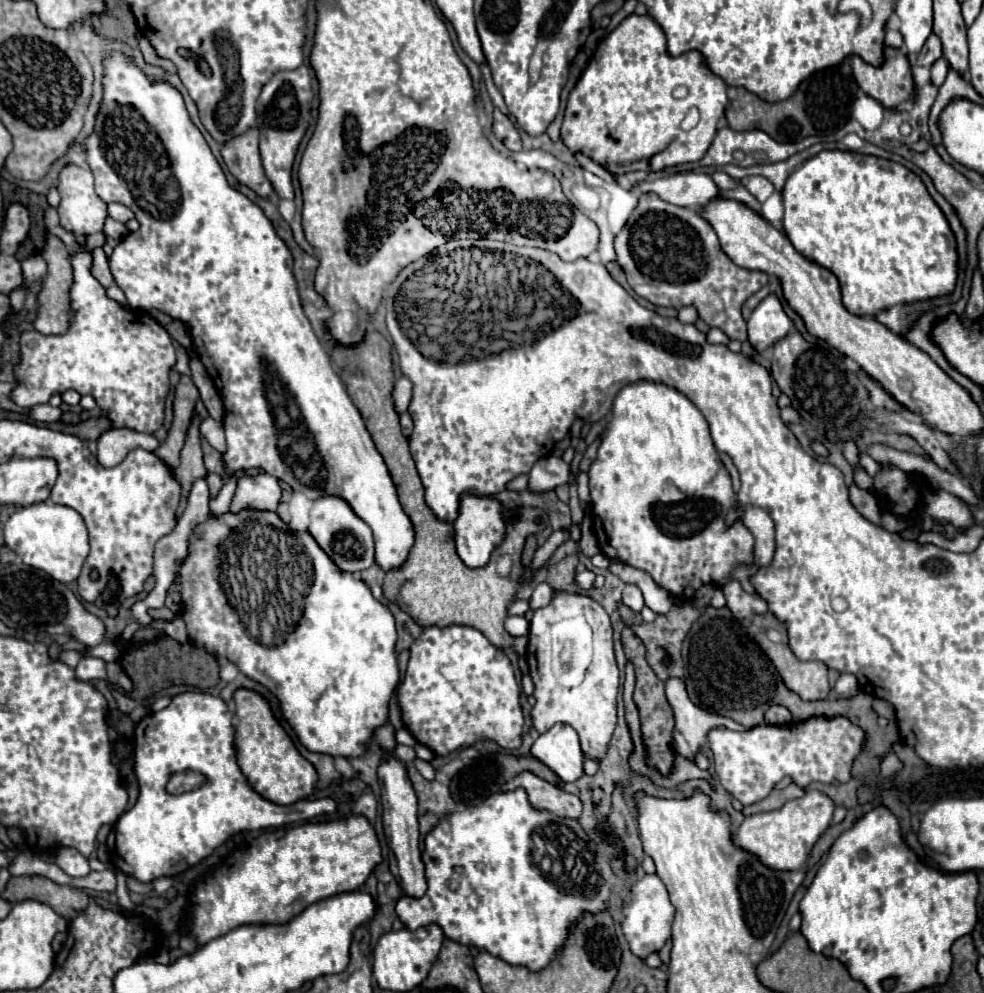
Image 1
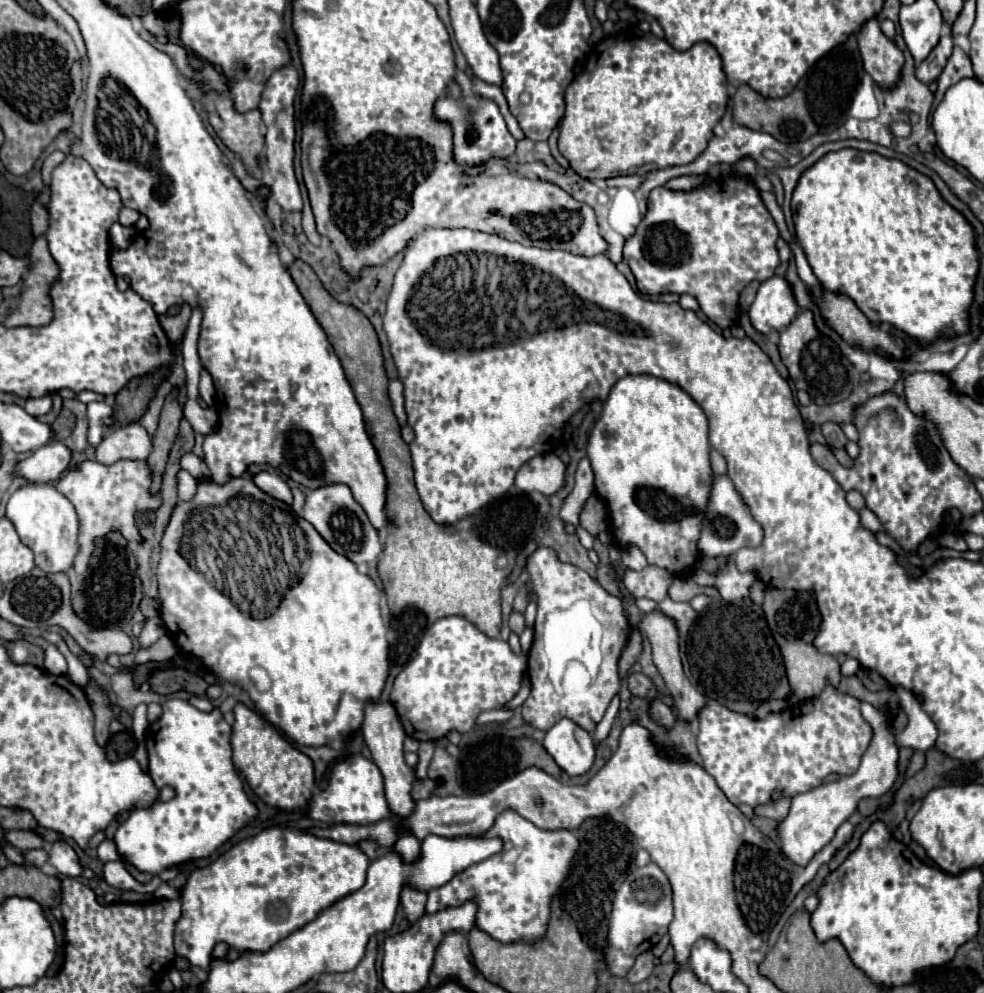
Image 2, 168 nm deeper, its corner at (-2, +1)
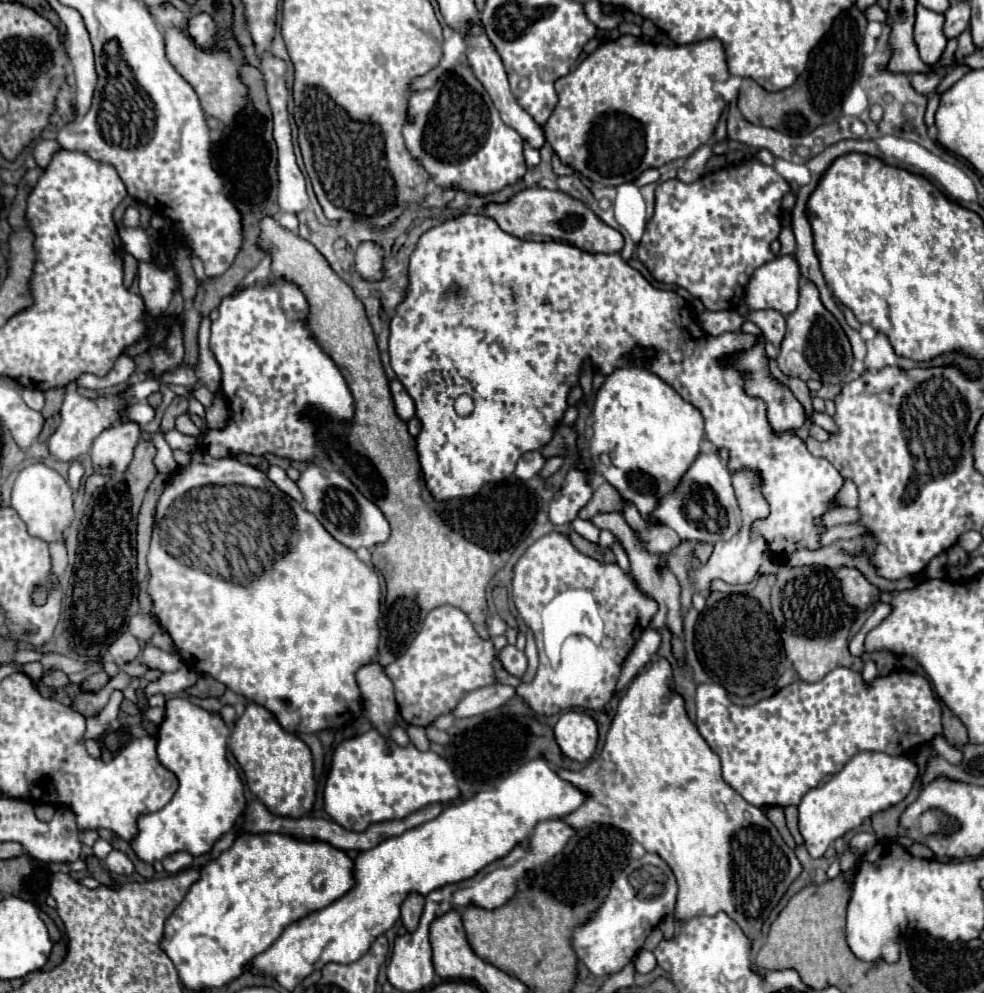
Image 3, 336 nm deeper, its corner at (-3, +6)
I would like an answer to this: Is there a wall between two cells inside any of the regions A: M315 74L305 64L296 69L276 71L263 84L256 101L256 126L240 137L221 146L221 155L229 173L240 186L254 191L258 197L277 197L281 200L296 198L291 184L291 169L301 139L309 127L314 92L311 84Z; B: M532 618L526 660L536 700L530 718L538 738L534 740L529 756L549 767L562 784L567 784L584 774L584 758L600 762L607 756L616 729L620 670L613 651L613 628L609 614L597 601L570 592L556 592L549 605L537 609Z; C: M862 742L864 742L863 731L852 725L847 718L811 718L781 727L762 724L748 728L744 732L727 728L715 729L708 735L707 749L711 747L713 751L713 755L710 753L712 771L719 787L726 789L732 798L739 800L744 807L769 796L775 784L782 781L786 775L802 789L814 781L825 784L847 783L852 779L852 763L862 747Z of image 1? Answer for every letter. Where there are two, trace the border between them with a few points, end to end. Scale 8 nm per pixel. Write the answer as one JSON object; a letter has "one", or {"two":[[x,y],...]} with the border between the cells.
{"A":{"two":[[256,125],[259,131],[257,148],[261,165],[274,194]]},"B":{"two":[[538,734],[546,731],[556,722],[564,722],[576,732],[584,757]]},"C":"one"}

